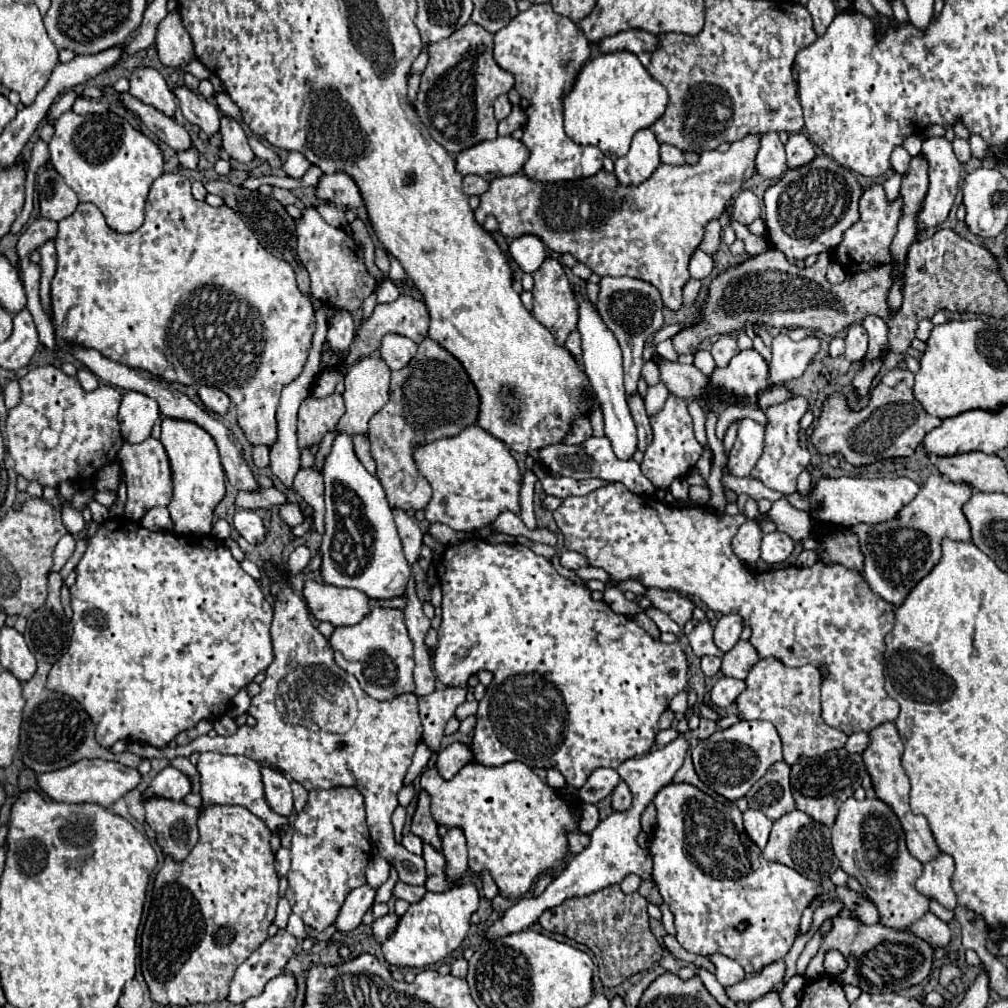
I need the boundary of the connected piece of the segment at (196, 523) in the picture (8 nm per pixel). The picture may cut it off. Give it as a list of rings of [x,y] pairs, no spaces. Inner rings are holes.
[[[163,418],[161,422],[161,444],[167,450],[167,456],[171,460],[171,472],[173,472],[173,500],[167,506],[171,512],[171,518],[175,522],[177,534],[209,534],[211,532],[211,520],[213,510],[225,496],[225,472],[217,454],[215,440],[195,422],[189,420],[177,420],[177,418]]]

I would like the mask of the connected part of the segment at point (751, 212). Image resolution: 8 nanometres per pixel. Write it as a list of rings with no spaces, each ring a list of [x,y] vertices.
[[[751,190],[739,192],[739,196],[733,200],[733,218],[745,226],[761,218],[761,202]]]

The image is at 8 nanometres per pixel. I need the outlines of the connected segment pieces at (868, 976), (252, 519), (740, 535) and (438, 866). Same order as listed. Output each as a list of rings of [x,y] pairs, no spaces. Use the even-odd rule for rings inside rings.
[[[839,916],[833,922],[833,930],[823,938],[821,950],[811,960],[805,972],[807,978],[815,978],[817,974],[821,974],[823,954],[827,950],[839,950],[847,960],[847,968],[837,976],[837,980],[841,984],[853,984],[869,994],[899,992],[899,988],[915,986],[927,978],[927,974],[931,972],[931,964],[933,964],[933,948],[925,940],[913,936],[911,932],[893,930],[883,924],[865,926],[853,918],[839,918]]]
[[[237,510],[233,518],[233,526],[249,544],[265,542],[265,526],[263,520],[253,510]]]
[[[747,520],[733,538],[733,552],[745,562],[755,564],[759,560],[759,548],[761,548],[761,526],[757,520]]]
[[[423,842],[423,860],[425,860],[425,868],[427,868],[427,882],[425,888],[429,892],[445,892],[449,888],[453,888],[453,884],[445,878],[445,860],[443,854],[439,850],[435,850],[433,846],[429,846],[427,842]]]

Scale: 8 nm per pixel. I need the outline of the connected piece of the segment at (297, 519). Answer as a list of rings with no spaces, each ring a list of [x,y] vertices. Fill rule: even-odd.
[[[287,504],[287,506],[283,506],[283,508],[281,508],[281,516],[283,516],[283,520],[285,520],[289,526],[297,526],[297,524],[303,522],[303,512],[301,512],[301,508],[299,508],[297,504]]]

